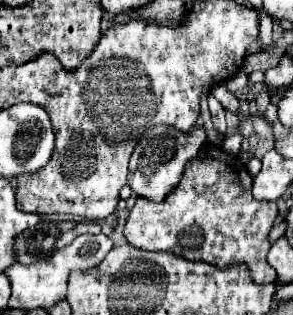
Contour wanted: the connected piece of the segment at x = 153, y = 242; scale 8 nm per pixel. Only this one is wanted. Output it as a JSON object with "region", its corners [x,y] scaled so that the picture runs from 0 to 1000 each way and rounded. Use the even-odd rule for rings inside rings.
{"region":[[[720,460],[720,473],[693,467],[659,517],[631,524],[631,549],[604,606],[577,613],[556,644],[509,644],[468,638],[440,676],[427,708],[427,759],[488,797],[570,797],[645,829],[706,829],[741,848],[775,848],[795,835],[836,835],[863,873],[870,898],[939,898],[945,867],[911,835],[911,797],[925,784],[911,746],[945,695],[945,651],[939,644],[891,644],[857,619],[857,556],[843,549],[836,524],[816,511],[809,492],[768,486],[747,467]]]}

